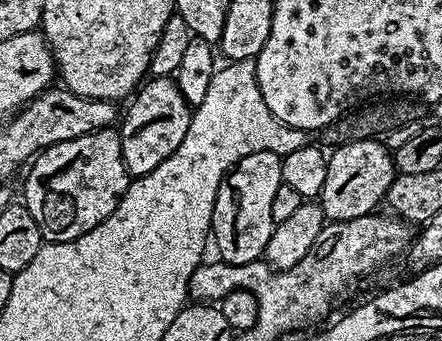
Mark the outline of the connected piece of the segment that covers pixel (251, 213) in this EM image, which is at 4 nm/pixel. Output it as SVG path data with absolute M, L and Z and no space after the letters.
M266 150L246 154L224 175L212 211L211 239L225 264L249 264L261 259L268 245L268 233L276 227L270 214L274 194L282 183L281 156Z

